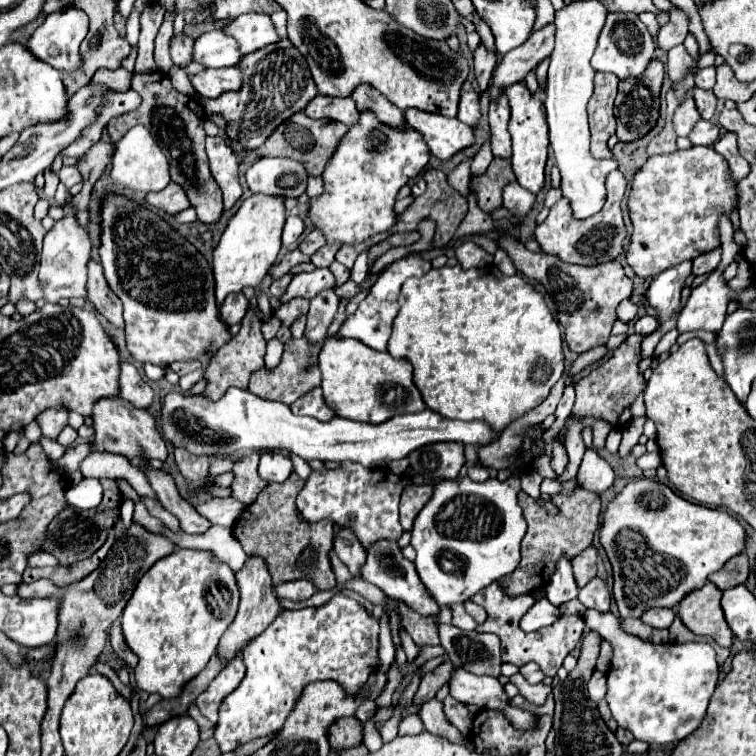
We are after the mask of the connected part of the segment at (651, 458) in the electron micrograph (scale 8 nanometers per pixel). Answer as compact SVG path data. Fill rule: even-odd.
M642 454L640 458L636 458L636 464L642 470L646 470L646 468L658 468L662 464L662 458L660 458L660 454Z

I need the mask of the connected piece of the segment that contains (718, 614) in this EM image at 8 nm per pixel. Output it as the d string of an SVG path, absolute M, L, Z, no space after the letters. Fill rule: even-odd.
M706 582L704 588L688 594L678 604L678 616L682 618L684 626L696 636L710 636L720 646L730 648L734 644L734 638L720 608L720 594L722 592L712 582Z

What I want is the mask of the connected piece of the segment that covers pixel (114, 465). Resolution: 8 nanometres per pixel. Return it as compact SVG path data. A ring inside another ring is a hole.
M92 452L82 460L80 472L86 478L124 478L140 496L158 500L144 472L134 468L132 462L124 456L110 454L110 452Z

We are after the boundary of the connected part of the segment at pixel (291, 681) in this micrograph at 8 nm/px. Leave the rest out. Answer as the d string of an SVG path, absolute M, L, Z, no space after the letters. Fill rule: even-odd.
M336 594L328 604L320 608L282 608L276 620L260 636L250 640L242 652L242 660L248 670L240 686L220 706L220 720L214 734L220 750L230 752L254 738L278 732L284 726L288 714L294 710L304 686L308 686L310 682L334 680L348 694L356 694L366 684L368 676L378 670L378 634L378 622L374 622L374 618L354 598L348 598L344 594Z

